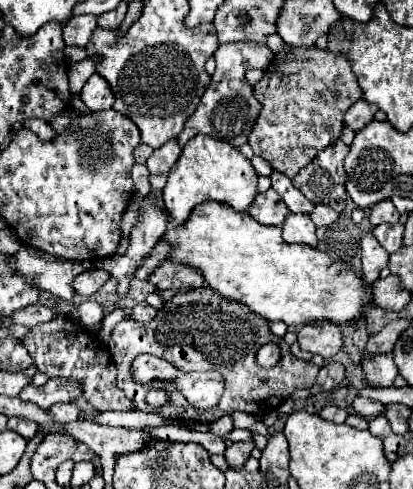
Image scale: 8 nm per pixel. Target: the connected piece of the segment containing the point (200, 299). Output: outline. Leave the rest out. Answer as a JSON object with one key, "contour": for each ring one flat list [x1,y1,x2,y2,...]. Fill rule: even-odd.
{"contour":[[198,287,190,291,182,291,176,297,172,297,164,307,158,311,158,315,152,319,152,323,138,323,134,319,120,321,108,341,108,349,112,353,114,363,118,363,118,387,124,389,126,397,134,397,138,409,148,413,160,413,174,421,206,421,202,413,198,415,178,415,176,405,186,405,182,395,174,391,170,385,162,385,168,393,168,403,162,407,152,407,144,401,144,397,136,397,136,389,132,387,130,379,130,363,132,355,136,351,142,353,142,349,164,349,160,355,174,363,174,367,182,371,206,371,216,369,226,379,226,389,220,399,220,405,216,407,216,417,208,421,216,421,222,415,230,415,232,411,246,411,246,413,270,413,274,411,294,389,310,389,316,381,318,367,312,361,298,359,290,353,290,345,284,343,282,337,276,337,268,329,268,321,260,315,254,315,252,311,246,311,240,303,230,303,228,299,222,299,220,295,214,295,210,287],[274,341,282,349,282,359,272,369,262,369,256,363,256,351,268,343]]}

